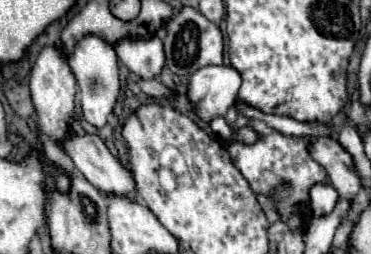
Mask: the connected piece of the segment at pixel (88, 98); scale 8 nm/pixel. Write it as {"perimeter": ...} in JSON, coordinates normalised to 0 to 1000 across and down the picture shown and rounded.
{"perimeter":[[[232,138],[221,161],[199,177],[199,201],[183,224],[189,272],[205,295],[205,319],[216,335],[216,374],[221,374],[221,445],[226,469],[253,492],[253,500],[280,500],[291,476],[291,453],[307,429],[318,358],[323,358],[323,319],[318,319],[318,232],[307,209],[307,185],[286,169],[280,154],[264,154],[259,138]]]}

